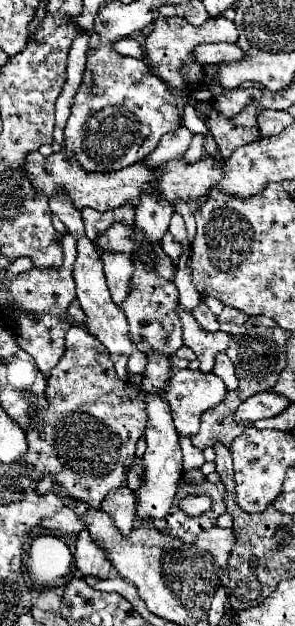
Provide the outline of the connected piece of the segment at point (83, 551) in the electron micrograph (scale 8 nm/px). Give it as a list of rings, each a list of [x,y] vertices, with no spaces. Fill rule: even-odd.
[[[82,529],[78,533],[74,563],[82,575],[94,575],[94,577],[108,577],[112,569],[108,555],[92,541],[88,529]]]

